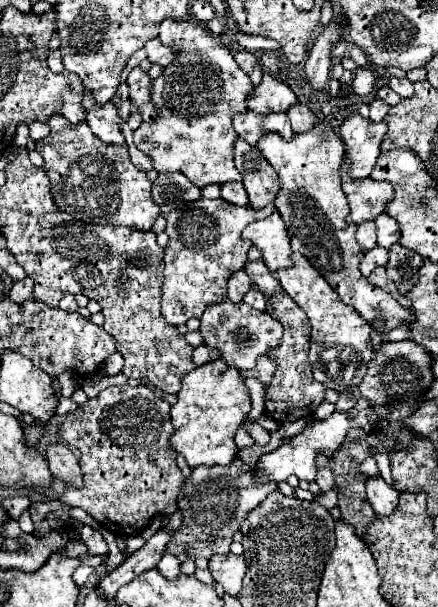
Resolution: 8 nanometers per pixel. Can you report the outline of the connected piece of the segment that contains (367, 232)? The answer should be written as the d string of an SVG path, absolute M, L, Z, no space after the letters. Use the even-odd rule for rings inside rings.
M371 222L359 224L359 228L357 228L357 242L359 242L359 246L365 248L365 250L371 250L375 246L375 240L377 240L375 226Z

